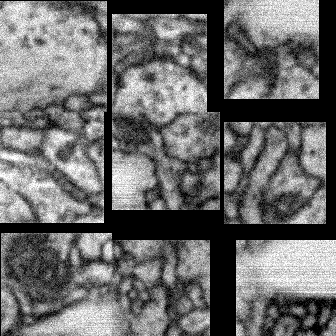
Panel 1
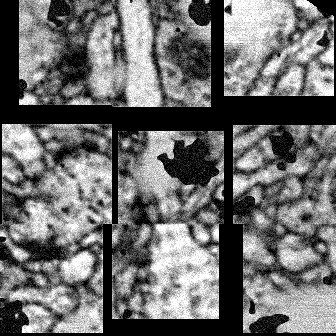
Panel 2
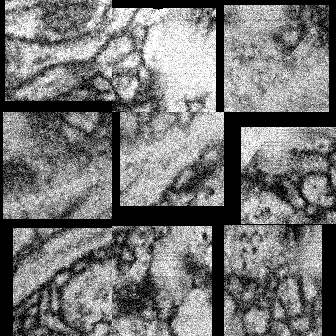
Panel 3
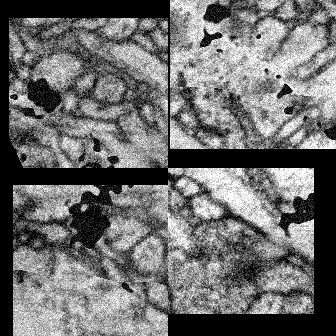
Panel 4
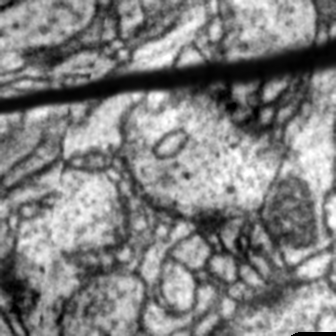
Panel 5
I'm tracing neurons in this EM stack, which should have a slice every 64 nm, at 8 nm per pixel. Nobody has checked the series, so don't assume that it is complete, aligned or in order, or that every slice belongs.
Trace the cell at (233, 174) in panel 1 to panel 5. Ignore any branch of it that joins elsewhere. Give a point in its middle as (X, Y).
(259, 238)

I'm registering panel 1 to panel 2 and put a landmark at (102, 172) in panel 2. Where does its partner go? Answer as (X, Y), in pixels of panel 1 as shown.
(127, 99)

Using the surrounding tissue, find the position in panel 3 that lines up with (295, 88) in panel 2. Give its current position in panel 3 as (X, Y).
(26, 85)

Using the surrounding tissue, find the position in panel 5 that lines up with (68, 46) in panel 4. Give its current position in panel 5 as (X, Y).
(188, 0)

